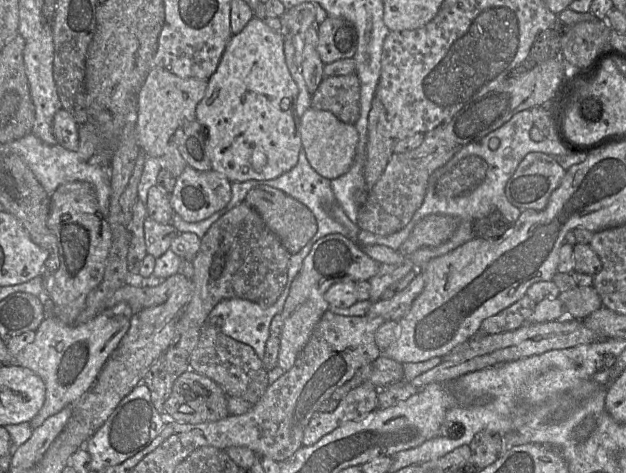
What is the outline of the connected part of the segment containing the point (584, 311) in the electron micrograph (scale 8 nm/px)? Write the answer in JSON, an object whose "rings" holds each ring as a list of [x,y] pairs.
{"rings":[[[576,286],[561,292],[557,297],[564,307],[564,316],[582,321],[595,310],[601,308],[600,295],[591,286]]]}

